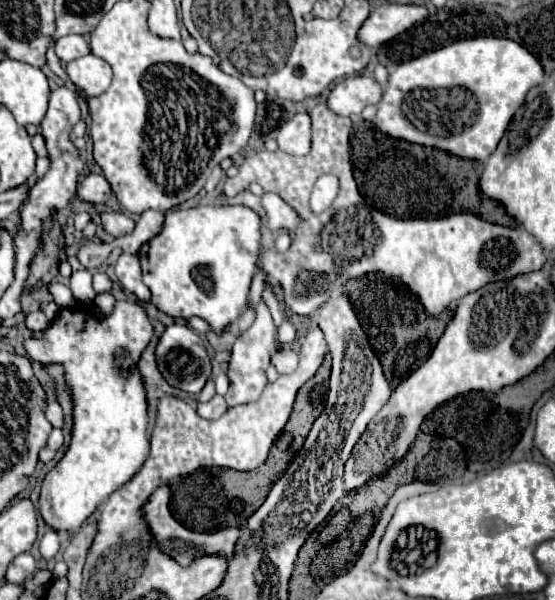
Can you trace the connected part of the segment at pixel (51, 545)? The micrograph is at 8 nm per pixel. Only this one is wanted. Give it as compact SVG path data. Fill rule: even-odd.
M48 530L40 540L40 554L44 560L52 560L58 552L58 532Z

